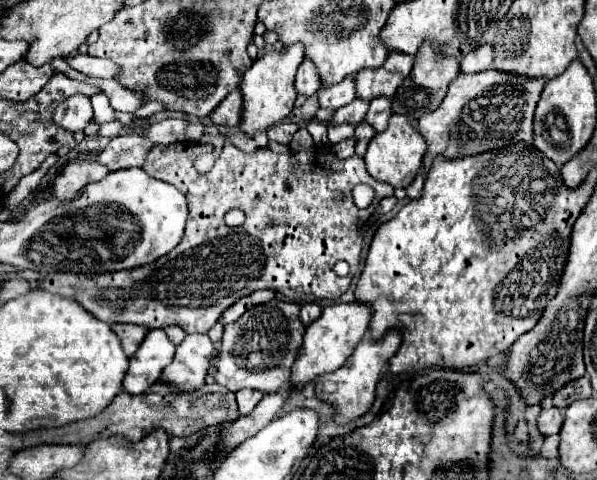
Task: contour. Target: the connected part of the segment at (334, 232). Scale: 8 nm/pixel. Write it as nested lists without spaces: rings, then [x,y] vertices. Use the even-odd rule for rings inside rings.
[[[172,143],[172,145],[156,145],[154,151],[146,157],[144,169],[150,177],[162,179],[166,183],[176,185],[188,199],[190,217],[186,223],[186,231],[182,241],[166,255],[148,265],[140,265],[134,269],[114,271],[114,273],[52,273],[40,275],[40,287],[50,293],[60,293],[64,297],[76,299],[92,311],[94,317],[106,323],[138,323],[150,329],[158,329],[164,325],[178,325],[186,333],[206,333],[220,315],[234,305],[244,295],[250,295],[258,289],[274,289],[282,293],[286,299],[304,303],[304,301],[334,301],[346,293],[350,281],[358,269],[362,255],[362,227],[374,213],[376,205],[382,197],[394,195],[394,187],[390,183],[382,183],[374,179],[364,159],[356,153],[348,159],[340,159],[326,147],[314,147],[308,151],[286,151],[274,153],[268,147],[260,147],[254,153],[244,153],[242,149],[224,143],[212,171],[198,173],[194,167],[196,157],[214,151],[212,145],[200,143]],[[358,183],[366,183],[374,187],[376,197],[374,203],[360,211],[354,205],[352,189]],[[342,191],[342,199],[336,201],[334,193]],[[230,209],[240,209],[246,215],[244,225],[228,227],[224,215]],[[336,261],[348,261],[350,273],[346,277],[338,277],[334,273]]]

